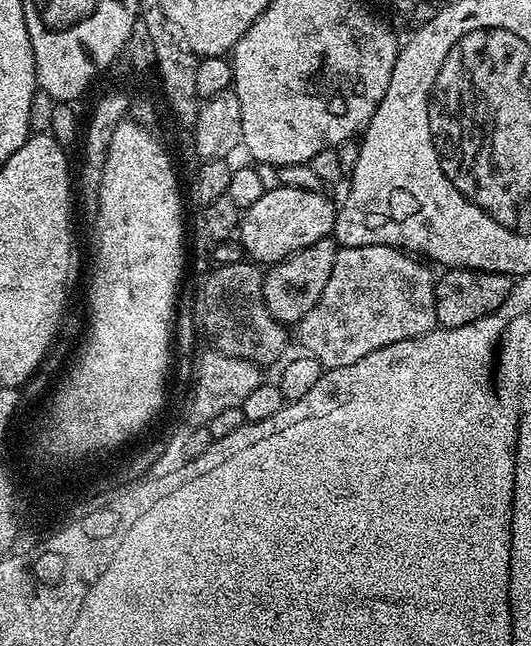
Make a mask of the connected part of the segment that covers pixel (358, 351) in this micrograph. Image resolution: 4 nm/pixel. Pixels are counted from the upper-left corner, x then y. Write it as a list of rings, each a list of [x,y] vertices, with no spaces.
[[[385,244],[340,248],[334,258],[334,270],[322,289],[322,298],[302,318],[298,325],[300,344],[305,353],[323,364],[325,369],[350,366],[358,358],[366,358],[373,350],[382,346],[394,346],[394,342],[406,342],[410,338],[425,336],[438,327],[436,323],[436,281],[437,277],[415,255],[402,248],[391,248]]]

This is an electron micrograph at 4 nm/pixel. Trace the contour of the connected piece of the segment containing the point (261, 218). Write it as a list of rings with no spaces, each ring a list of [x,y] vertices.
[[[275,187],[265,190],[254,206],[243,209],[240,218],[240,244],[247,259],[260,266],[277,264],[306,246],[314,246],[314,242],[329,239],[336,226],[337,205],[332,205],[323,191]]]

